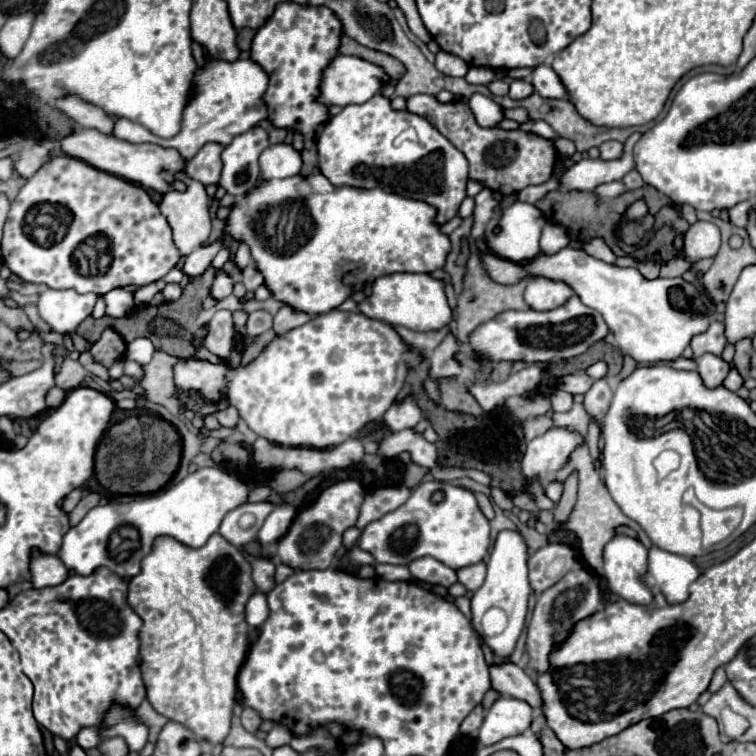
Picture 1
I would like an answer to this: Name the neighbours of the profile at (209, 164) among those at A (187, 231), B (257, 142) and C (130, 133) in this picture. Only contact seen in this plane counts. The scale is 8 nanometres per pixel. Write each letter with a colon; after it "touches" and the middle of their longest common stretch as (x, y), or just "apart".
A: touches (194, 179)
B: touches (221, 165)
C: touches (204, 145)

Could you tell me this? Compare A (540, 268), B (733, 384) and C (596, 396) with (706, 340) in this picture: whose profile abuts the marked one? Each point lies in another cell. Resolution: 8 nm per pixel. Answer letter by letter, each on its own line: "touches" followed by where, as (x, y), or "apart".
A: touches (701, 332)
B: apart
C: apart

